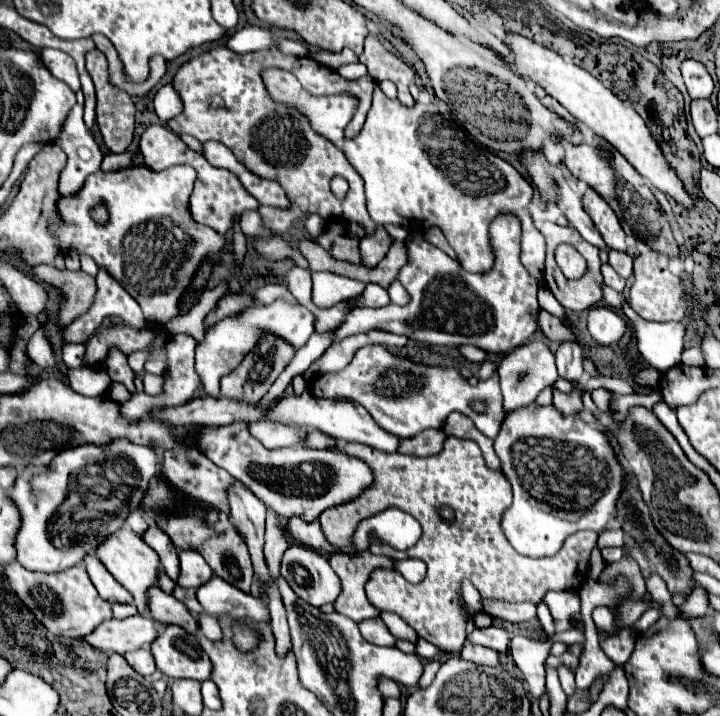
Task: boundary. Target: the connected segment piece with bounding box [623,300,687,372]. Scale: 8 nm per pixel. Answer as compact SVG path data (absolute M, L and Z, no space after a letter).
M627 300L623 302L623 314L635 324L639 346L647 346L647 348L639 348L639 352L651 366L655 366L659 372L665 372L671 366L679 364L671 360L680 359L681 363L687 320L683 322L643 320L631 310Z

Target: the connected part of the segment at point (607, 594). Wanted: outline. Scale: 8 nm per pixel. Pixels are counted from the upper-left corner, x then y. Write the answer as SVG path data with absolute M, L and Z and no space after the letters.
M587 578L579 590L581 594L581 612L591 614L597 606L618 606L619 598L629 590L627 580L619 578L615 586L603 586L601 582Z

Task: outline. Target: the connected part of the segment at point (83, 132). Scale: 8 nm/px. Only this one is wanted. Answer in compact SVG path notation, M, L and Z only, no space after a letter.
M81 104L73 106L73 112L69 112L69 118L55 143L67 154L65 170L59 176L58 191L72 196L91 172L99 170L103 158L93 134L85 126Z

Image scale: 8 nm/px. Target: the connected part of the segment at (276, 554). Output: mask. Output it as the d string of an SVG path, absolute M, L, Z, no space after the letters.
M269 510L267 512L267 532L265 532L265 546L263 546L263 554L267 560L267 570L271 572L271 580L275 580L275 576L281 576L279 572L279 564L281 564L281 556L287 550L287 538L283 536L283 528L277 520L277 516Z

